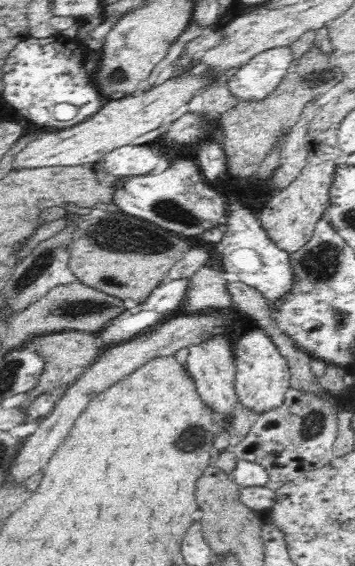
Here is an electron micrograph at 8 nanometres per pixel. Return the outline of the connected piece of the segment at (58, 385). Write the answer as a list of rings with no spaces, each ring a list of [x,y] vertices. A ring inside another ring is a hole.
[[[74,331],[34,336],[29,345],[34,347],[35,352],[44,359],[45,367],[36,386],[30,391],[30,396],[23,402],[22,409],[29,408],[38,394],[44,392],[54,393],[69,387],[85,369],[94,364],[94,361],[101,353],[100,348],[98,348],[99,340],[96,340],[96,338],[98,336],[94,333]]]

